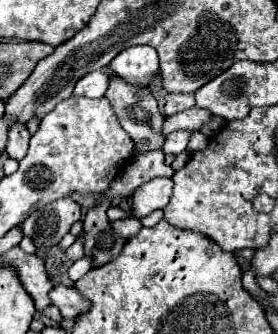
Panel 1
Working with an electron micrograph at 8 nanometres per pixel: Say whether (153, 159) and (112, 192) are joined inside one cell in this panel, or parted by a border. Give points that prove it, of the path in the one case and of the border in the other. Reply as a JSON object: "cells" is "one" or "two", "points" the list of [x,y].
{"cells":"one","points":[[146,160]]}

